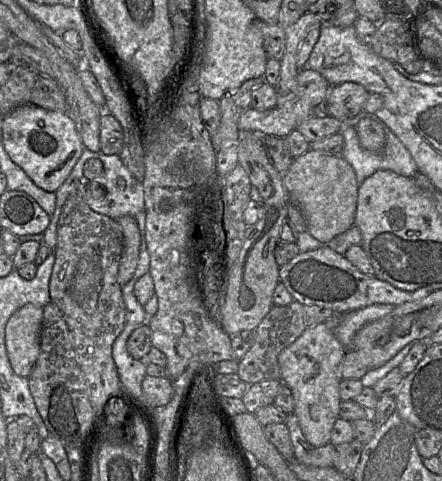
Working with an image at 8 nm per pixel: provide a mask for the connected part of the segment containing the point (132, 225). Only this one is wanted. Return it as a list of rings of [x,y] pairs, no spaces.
[[[123,216],[115,221],[121,226],[123,232],[123,251],[118,268],[117,280],[124,286],[133,277],[140,253],[140,231],[135,218]]]

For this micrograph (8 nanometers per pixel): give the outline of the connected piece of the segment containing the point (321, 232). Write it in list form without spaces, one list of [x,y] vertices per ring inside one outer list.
[[[309,149],[293,159],[288,171],[282,174],[282,181],[288,194],[288,202],[301,211],[307,231],[322,244],[354,225],[359,183],[354,169],[341,155]]]

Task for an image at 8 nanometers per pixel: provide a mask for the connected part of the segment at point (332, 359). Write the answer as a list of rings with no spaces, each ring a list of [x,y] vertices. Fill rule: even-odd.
[[[333,314],[314,327],[308,327],[278,356],[281,382],[291,390],[293,413],[298,418],[302,433],[309,444],[321,447],[330,442],[334,423],[339,418],[340,399],[339,385],[342,380],[340,364],[345,350],[335,337],[333,330],[339,322],[340,314]]]

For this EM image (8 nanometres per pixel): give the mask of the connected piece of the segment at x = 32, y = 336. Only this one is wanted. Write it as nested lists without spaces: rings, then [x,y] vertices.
[[[28,303],[16,310],[5,327],[5,346],[13,371],[28,378],[39,357],[43,308]]]

